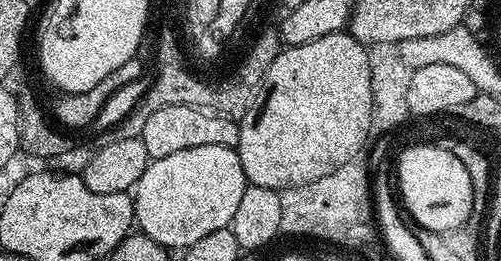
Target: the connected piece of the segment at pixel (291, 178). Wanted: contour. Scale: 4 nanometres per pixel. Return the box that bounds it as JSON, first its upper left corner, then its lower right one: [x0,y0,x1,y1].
[236,31,368,191]

